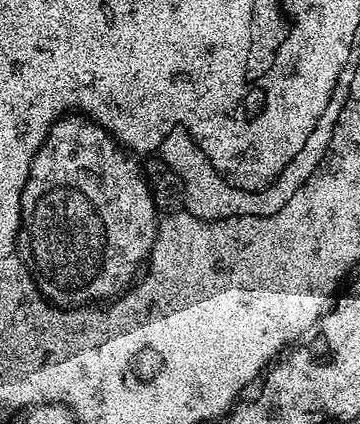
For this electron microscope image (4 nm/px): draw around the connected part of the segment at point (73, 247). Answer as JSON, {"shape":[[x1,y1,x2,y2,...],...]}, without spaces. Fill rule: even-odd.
{"shape":[[65,115,52,124,52,130,40,144,30,163,30,175,22,191,22,203,20,204,20,232,16,235,18,252,32,273,33,279,36,280,36,285,44,298,53,305,61,307,84,307,89,303,107,303,132,288,138,274,145,268,148,256,152,254,152,248,156,242,158,210,156,197,151,187,148,186,147,179,149,180,141,162,92,118,83,115]]}

